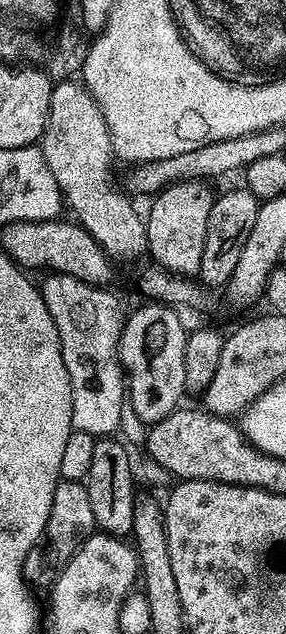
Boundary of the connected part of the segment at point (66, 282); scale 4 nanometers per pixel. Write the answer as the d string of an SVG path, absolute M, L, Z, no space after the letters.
M51 272L46 276L50 277L40 281L40 288L48 307L48 315L52 315L52 323L56 323L64 355L64 367L68 367L68 379L72 383L72 430L87 433L96 439L117 434L120 407L128 403L126 378L122 372L122 360L118 358L118 344L124 324L122 305L109 293L109 288L89 285L67 273Z

